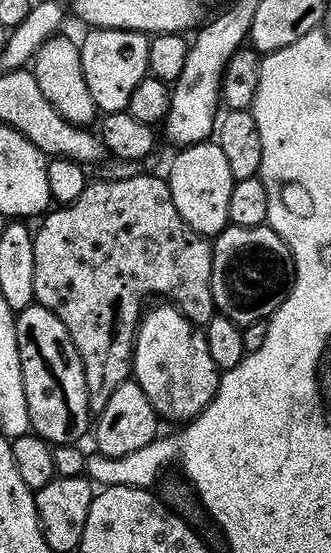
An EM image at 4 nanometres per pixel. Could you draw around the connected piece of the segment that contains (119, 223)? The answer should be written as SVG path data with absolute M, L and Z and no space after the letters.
M138 173L135 177L122 177L119 181L91 180L84 187L84 191L80 191L80 195L73 203L47 212L41 221L42 226L33 230L34 262L36 263L36 275L32 278L34 299L37 304L48 307L48 311L52 311L52 315L56 315L56 319L60 319L60 323L64 323L64 327L68 327L68 335L72 335L72 343L76 347L84 367L84 383L88 387L88 407L91 414L97 415L100 411L104 411L104 403L108 403L112 391L116 391L116 387L120 387L120 383L124 383L131 376L134 360L134 337L138 334L138 323L142 319L144 306L147 304L147 302L145 303L146 297L158 296L158 299L165 299L172 303L174 308L180 310L189 319L190 324L195 327L205 327L216 315L212 299L214 251L207 238L192 231L192 227L188 227L188 223L184 223L184 219L180 219L180 211L176 211L176 203L172 203L169 180L165 176L153 177L150 173Z

